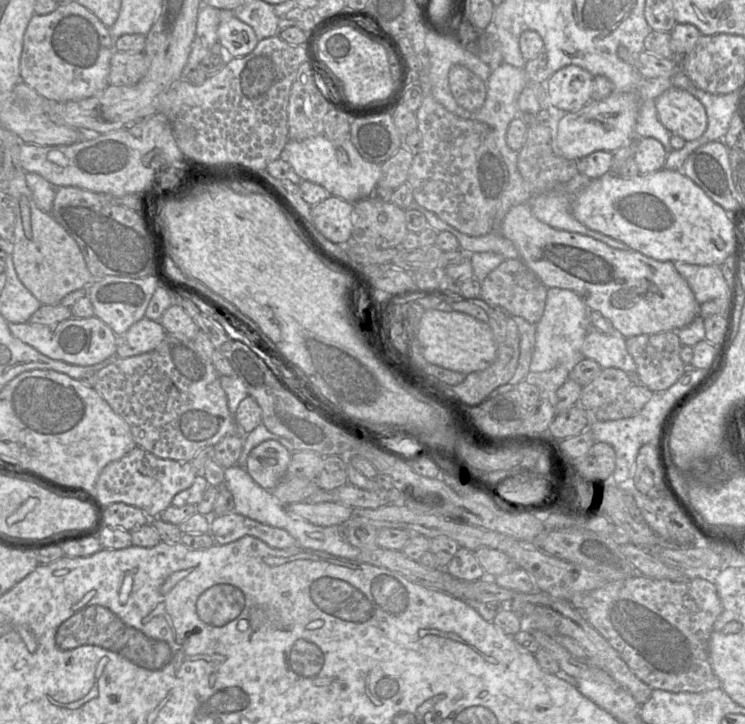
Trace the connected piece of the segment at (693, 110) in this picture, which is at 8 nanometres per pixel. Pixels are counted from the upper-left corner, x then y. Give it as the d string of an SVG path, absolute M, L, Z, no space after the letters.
M671 87L655 100L663 126L686 142L700 138L708 124L703 104L689 92Z

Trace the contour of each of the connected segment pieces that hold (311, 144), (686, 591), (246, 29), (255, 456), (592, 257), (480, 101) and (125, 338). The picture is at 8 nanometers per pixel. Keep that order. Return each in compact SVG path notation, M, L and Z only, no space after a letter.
M324 135L303 141L289 140L282 156L302 180L322 186L331 195L352 204L369 198L381 178L381 164L364 159L350 139L330 140Z
M635 574L623 580L605 582L599 588L589 592L590 606L582 610L583 617L594 627L608 643L619 653L633 673L652 690L661 689L668 692L690 692L701 693L721 688L721 683L713 672L709 660L709 642L714 624L723 611L723 606L719 598L716 586L702 577L671 581L667 579L655 579L641 574Z
M235 16L222 20L217 34L218 43L225 49L228 58L249 54L259 41L252 27Z
M266 440L250 451L246 471L262 488L272 491L285 476L291 456L280 442Z
M528 203L514 206L508 211L499 228L499 233L514 244L519 252L520 259L536 275L543 285L545 285L547 288L560 288L574 292L582 299L589 310L597 311L607 318L614 328L614 332L620 334L624 338L642 334L658 334L667 331L678 331L692 323L699 316L699 307L701 304L697 302L687 281L677 272L673 262L671 261L657 261L632 249L628 251L615 249L589 236L554 229L536 219L532 215Z
M453 65L448 75L449 86L457 104L468 111L478 111L484 104L487 83L462 65Z
M146 317L134 323L125 333L116 337L118 358L128 358L154 350L167 332L159 321Z

